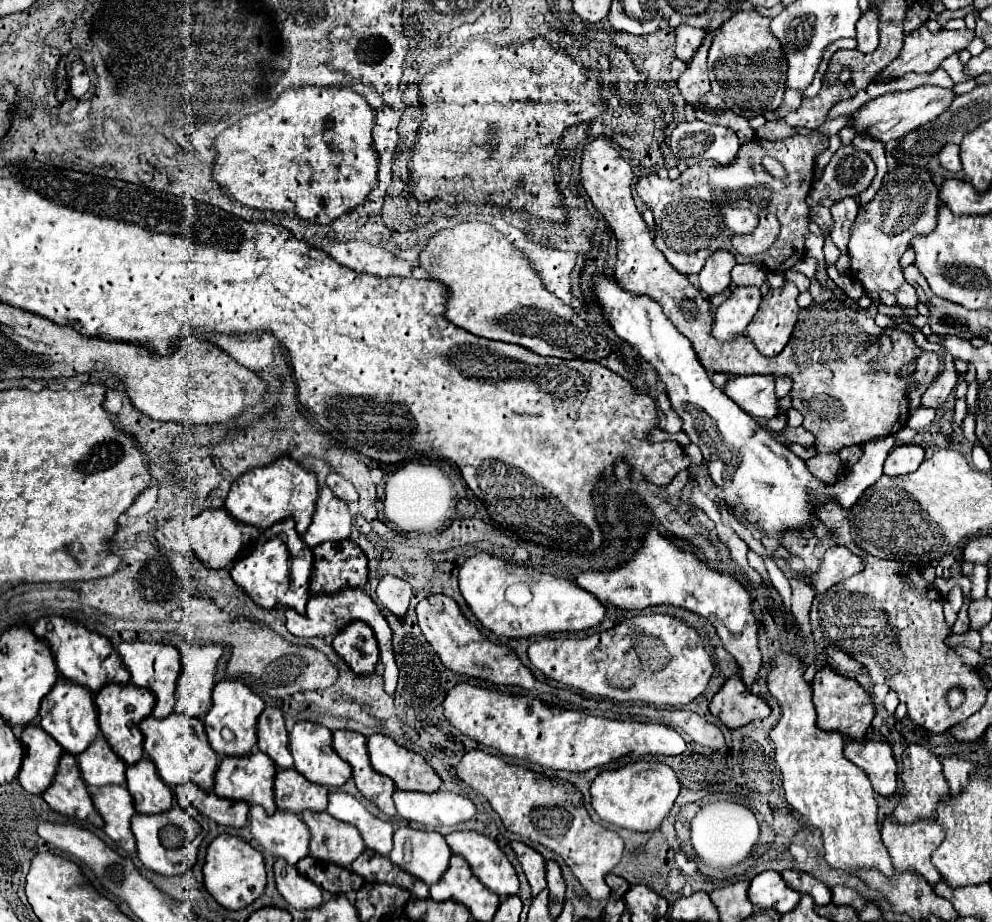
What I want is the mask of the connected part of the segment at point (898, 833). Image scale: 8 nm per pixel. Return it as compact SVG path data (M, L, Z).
M885 821L883 829L881 829L881 837L883 837L883 845L887 847L893 865L899 873L903 871L913 871L917 875L921 875L929 887L935 887L937 881L941 879L941 875L937 875L937 869L931 865L931 853L935 851L935 847L943 841L943 829L937 821L917 821L911 825L899 825L897 821Z

